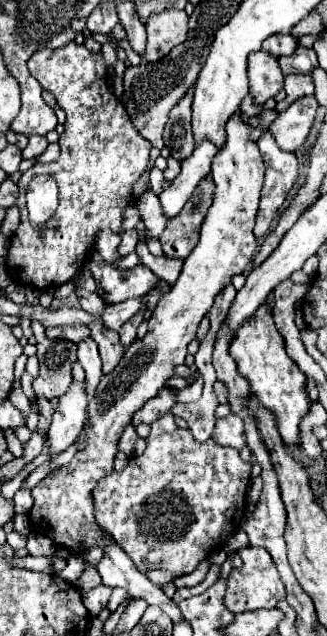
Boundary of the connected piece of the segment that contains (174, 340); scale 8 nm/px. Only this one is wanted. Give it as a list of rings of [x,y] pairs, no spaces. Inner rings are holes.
[[[233,114],[225,130],[227,144],[215,154],[211,168],[211,178],[215,182],[213,204],[201,226],[201,240],[197,248],[185,260],[175,286],[161,296],[157,308],[153,310],[147,336],[143,340],[135,340],[125,350],[113,374],[103,376],[97,384],[97,394],[87,406],[86,431],[91,431],[91,438],[86,440],[83,451],[31,490],[35,500],[29,510],[31,530],[51,538],[57,546],[65,546],[75,554],[81,554],[93,546],[105,548],[113,542],[109,536],[101,534],[99,526],[95,526],[91,492],[103,476],[113,472],[115,450],[119,450],[117,442],[133,414],[141,410],[147,400],[155,398],[157,390],[161,390],[161,386],[165,386],[165,382],[175,374],[175,366],[185,362],[187,344],[195,338],[199,322],[211,310],[215,296],[225,288],[225,284],[229,284],[231,276],[245,272],[257,250],[253,226],[259,210],[265,164],[243,118]]]

